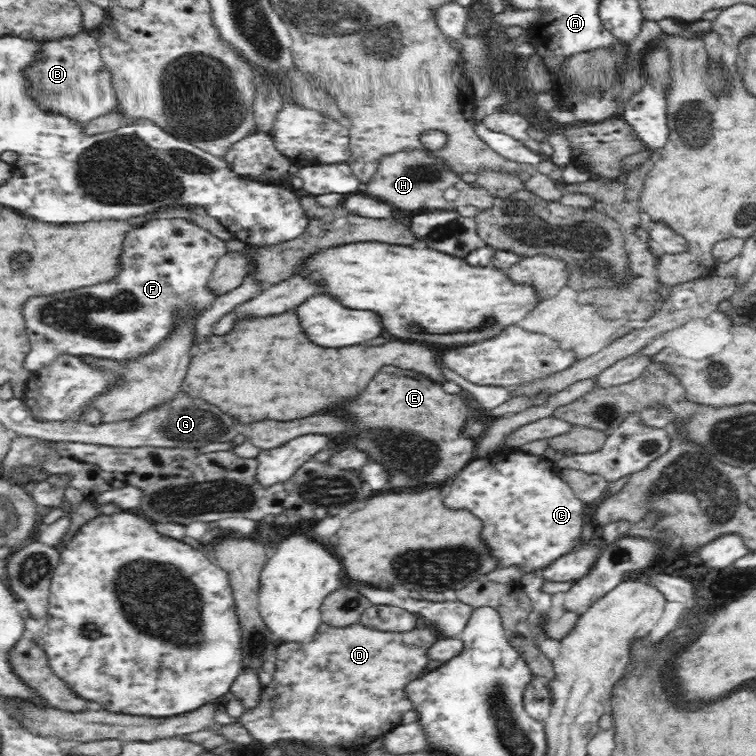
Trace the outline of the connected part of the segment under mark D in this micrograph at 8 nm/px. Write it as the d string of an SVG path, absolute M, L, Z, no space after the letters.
M322 623L315 634L314 640L308 643L277 643L274 678L263 688L259 705L246 711L239 720L253 738L250 750L256 755L265 755L269 747L280 741L356 753L359 748L357 741L376 739L392 732L401 723L402 716L412 709L411 700L406 695L407 684L427 671L430 660L427 650L441 639L440 633L429 626L408 632L386 632L360 623L345 625L344 628Z

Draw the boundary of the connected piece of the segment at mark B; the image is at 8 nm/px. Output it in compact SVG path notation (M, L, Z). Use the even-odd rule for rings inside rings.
M93 32L74 37L42 42L42 58L26 68L34 99L44 113L63 114L80 126L99 116L118 111L119 104L112 88L111 72L103 61L100 45Z

